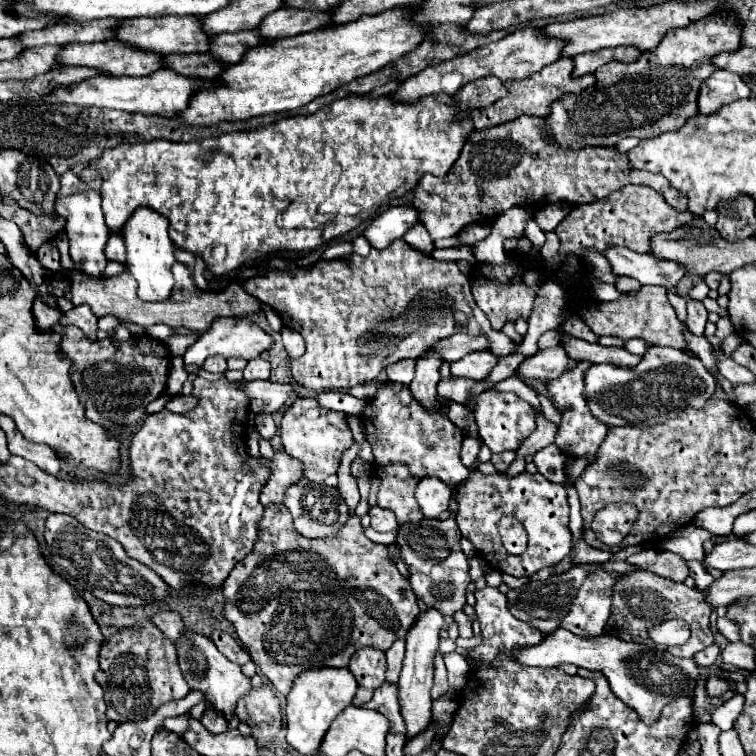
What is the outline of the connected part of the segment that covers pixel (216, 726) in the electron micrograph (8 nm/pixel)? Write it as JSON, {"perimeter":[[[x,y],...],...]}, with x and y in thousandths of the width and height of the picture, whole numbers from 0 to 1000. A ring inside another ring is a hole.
{"perimeter":[[[272,937],[272,942],[270,942],[270,947],[267,947],[267,952],[265,952],[278,968],[283,968],[283,971],[291,971],[291,968],[296,968],[299,963],[302,963],[302,955],[299,955],[299,950],[294,947],[294,942],[291,939],[286,939],[286,937]]]}

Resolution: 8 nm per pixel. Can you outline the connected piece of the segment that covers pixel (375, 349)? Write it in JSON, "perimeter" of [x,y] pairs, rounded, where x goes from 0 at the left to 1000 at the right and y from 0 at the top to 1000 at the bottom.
{"perimeter":[[[521,317],[521,323],[508,331],[492,328],[484,341],[463,336],[444,344],[421,344],[403,354],[349,357],[347,362],[328,368],[323,373],[323,384],[352,399],[373,421],[376,431],[399,442],[405,450],[405,468],[386,476],[384,487],[389,503],[413,519],[460,516],[471,508],[489,508],[513,481],[532,474],[553,474],[563,466],[563,460],[569,460],[569,455],[577,455],[603,439],[614,439],[619,444],[646,444],[646,463],[659,474],[685,463],[667,439],[651,437],[643,415],[627,402],[619,365],[603,354],[603,347],[582,347],[569,336],[548,331],[534,317]]]}

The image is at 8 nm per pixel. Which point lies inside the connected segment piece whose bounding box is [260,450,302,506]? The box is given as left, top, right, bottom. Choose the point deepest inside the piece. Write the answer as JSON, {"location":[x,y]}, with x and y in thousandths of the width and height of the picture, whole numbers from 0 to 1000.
{"location":[376,622]}

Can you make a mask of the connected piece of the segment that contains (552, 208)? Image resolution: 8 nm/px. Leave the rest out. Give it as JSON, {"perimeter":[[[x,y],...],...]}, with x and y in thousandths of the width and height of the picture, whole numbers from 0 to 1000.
{"perimeter":[[[733,267],[733,270],[717,272],[717,278],[706,288],[720,307],[728,307],[754,283],[754,278],[757,278],[754,267]]]}

